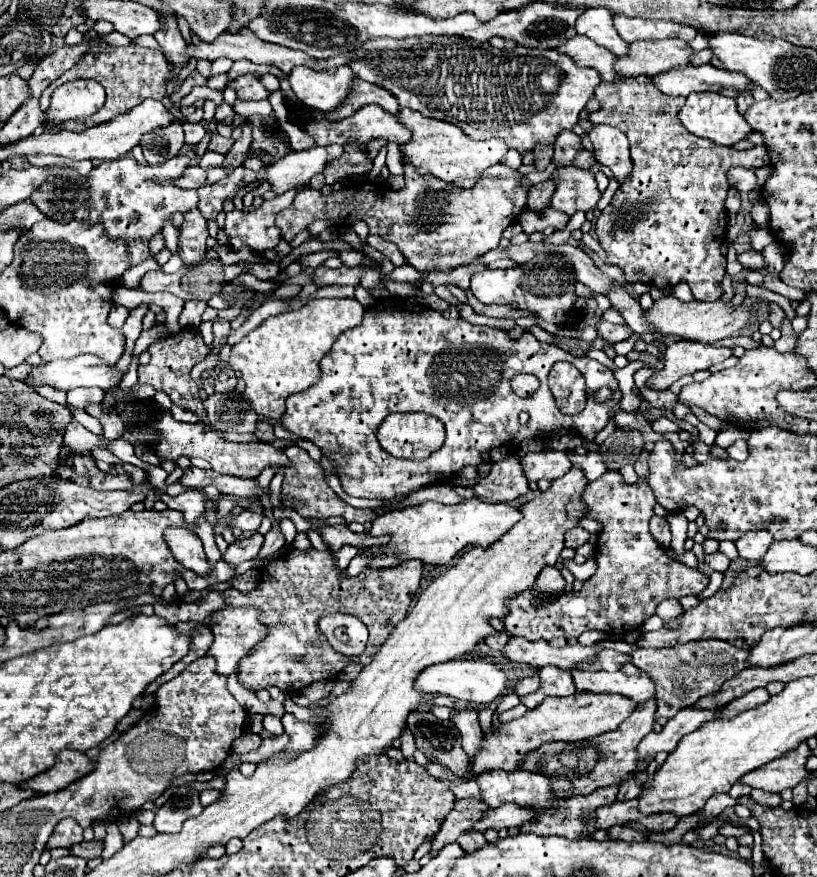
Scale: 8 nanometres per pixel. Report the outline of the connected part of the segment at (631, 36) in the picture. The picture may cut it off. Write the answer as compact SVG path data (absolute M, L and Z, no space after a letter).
M613 15L613 23L619 35L627 43L645 41L645 39L671 39L679 37L683 41L693 41L697 35L697 29L679 25L673 21L649 21L639 17L625 17L625 15Z

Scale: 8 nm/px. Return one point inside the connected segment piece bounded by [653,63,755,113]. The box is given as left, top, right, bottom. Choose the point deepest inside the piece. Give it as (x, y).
(685, 80)

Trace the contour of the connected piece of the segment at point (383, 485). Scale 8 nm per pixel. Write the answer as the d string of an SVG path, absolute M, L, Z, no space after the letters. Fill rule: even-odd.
M383 299L365 311L361 325L355 331L345 331L333 345L333 349L321 359L321 377L303 393L295 393L287 399L287 411L281 423L301 439L313 441L327 457L331 457L339 467L339 479L347 495L365 499L395 499L399 495L409 495L425 485L453 481L457 473L471 465L477 467L483 461L499 461L513 453L523 439L529 437L549 437L549 435L579 435L585 441L593 441L595 435L609 423L613 413L621 413L621 389L611 369L589 357L575 357L557 345L541 343L533 333L525 331L519 339L511 339L507 331L471 325L465 319L445 319L439 311L429 309L413 299ZM557 361L567 361L575 365L587 383L587 407L579 415L563 415L547 387L549 369ZM519 373L533 373L539 377L541 385L531 397L517 397L509 385L511 377ZM599 387L615 387L615 401L597 405L591 397ZM423 411L431 413L445 425L445 443L439 451L423 461L403 461L387 455L377 441L379 423L391 413ZM519 413L529 413L529 423L519 425Z

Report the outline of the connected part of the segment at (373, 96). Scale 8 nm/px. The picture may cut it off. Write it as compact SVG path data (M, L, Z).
M355 79L349 97L343 101L343 105L339 105L333 113L329 113L327 119L339 121L339 119L351 117L359 107L365 107L369 103L381 105L385 111L389 111L393 115L399 115L399 109L401 109L395 95L391 95L387 89L373 85L373 83L367 83L363 79Z

